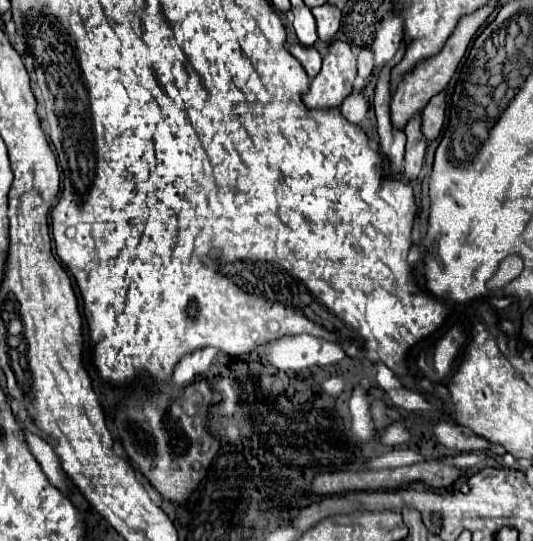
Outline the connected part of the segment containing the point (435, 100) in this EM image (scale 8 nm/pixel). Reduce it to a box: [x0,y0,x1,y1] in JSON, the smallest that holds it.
[422,93,446,143]

